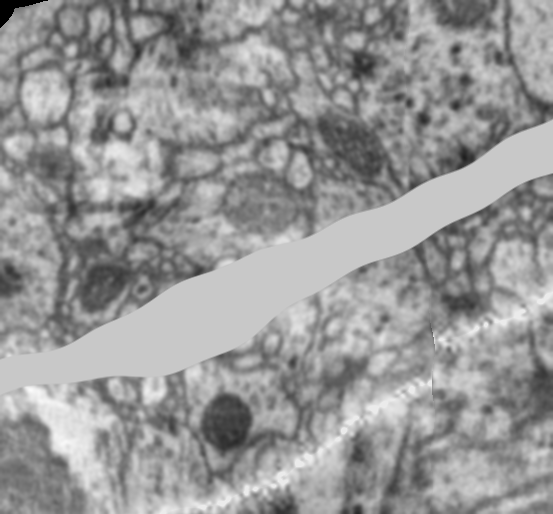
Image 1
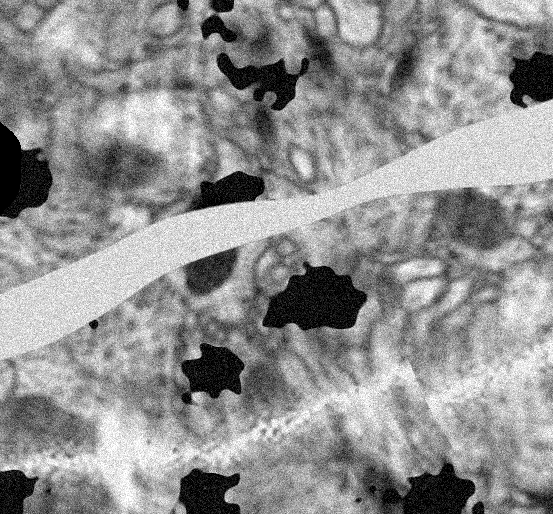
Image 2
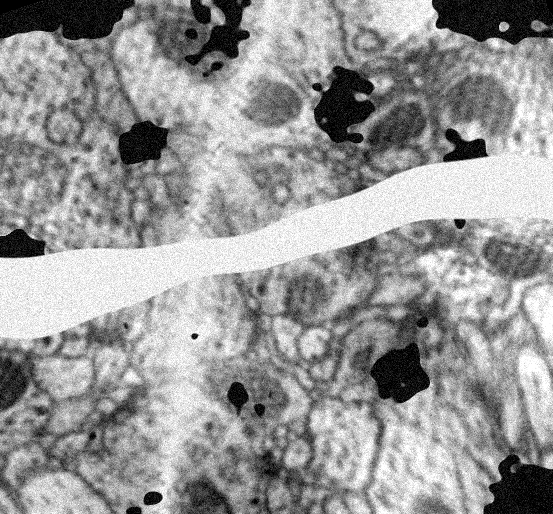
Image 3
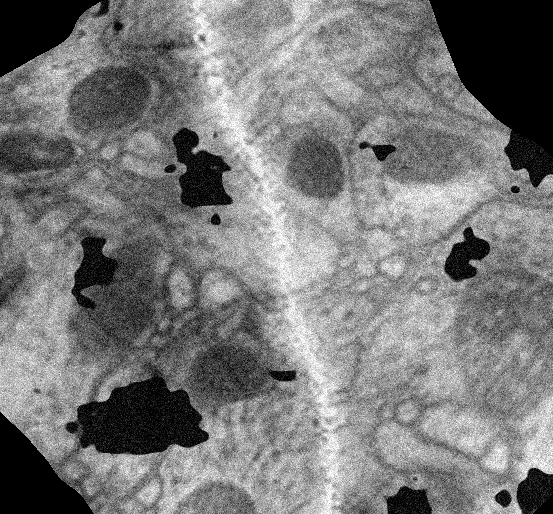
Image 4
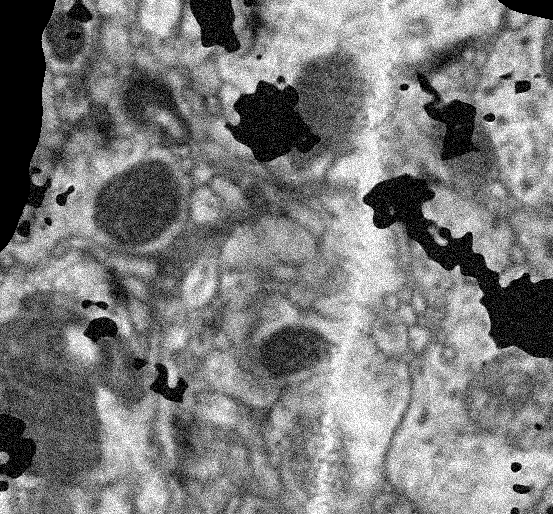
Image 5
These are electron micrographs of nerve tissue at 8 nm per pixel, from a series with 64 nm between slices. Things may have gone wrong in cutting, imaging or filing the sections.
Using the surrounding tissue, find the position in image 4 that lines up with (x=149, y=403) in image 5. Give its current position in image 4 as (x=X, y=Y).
(x=297, y=21)

